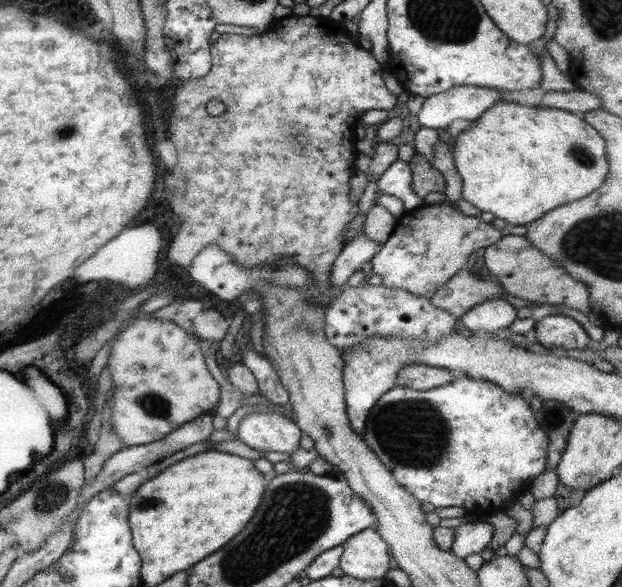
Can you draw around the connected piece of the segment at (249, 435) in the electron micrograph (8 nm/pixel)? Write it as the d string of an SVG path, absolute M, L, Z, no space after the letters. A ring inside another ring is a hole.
M259 411L240 420L237 439L256 451L292 455L300 449L300 434L301 429L288 417Z

